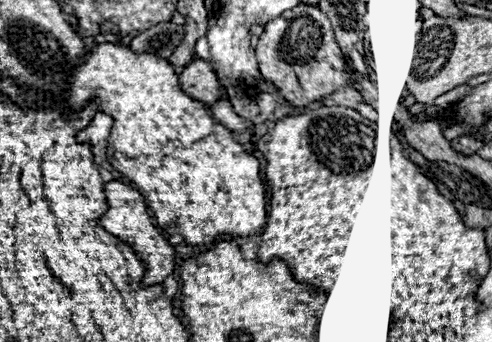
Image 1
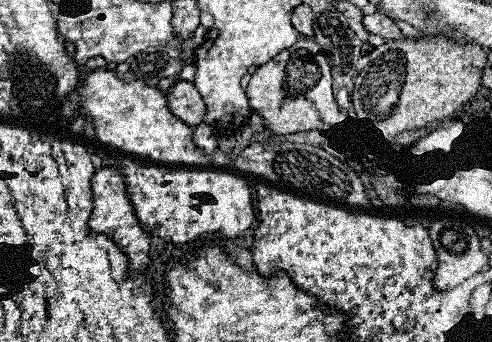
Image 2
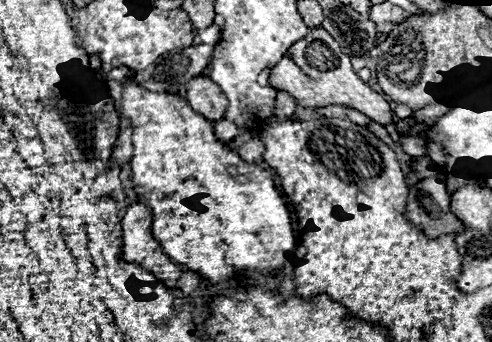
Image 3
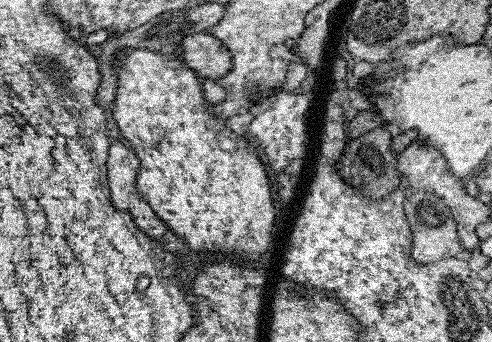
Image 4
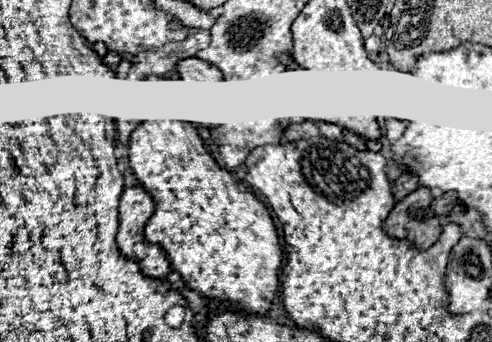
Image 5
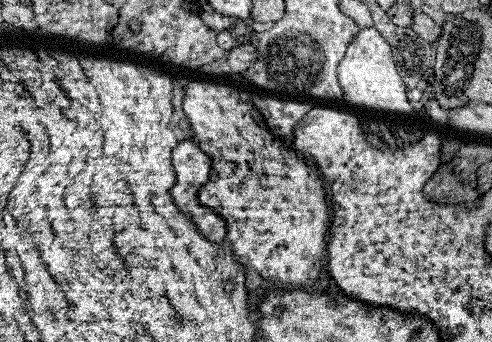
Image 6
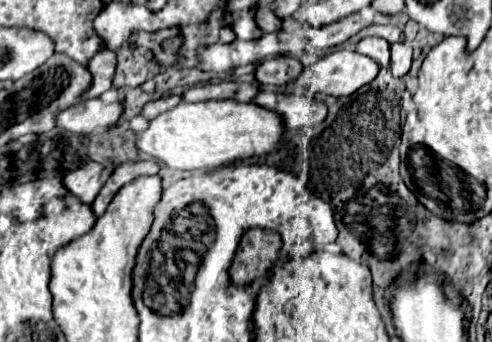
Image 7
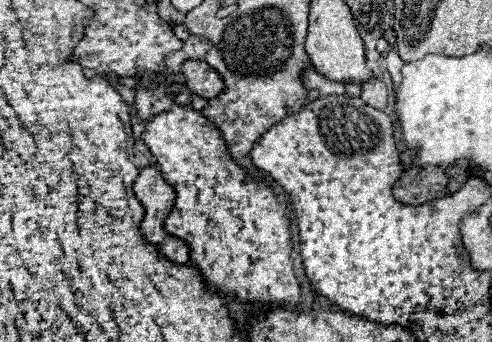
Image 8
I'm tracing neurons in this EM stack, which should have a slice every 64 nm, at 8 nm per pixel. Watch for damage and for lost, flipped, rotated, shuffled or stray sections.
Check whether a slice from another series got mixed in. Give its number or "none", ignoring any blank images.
7

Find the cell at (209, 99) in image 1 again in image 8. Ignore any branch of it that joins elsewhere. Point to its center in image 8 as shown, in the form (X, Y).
(203, 82)

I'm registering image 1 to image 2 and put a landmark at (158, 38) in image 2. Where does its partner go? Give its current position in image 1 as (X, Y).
(167, 14)

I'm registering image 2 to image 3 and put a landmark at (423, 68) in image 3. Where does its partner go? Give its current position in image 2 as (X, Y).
(400, 90)

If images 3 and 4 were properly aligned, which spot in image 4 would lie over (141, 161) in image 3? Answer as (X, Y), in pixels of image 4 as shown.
(124, 109)

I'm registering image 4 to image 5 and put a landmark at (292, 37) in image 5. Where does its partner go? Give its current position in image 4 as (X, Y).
(302, 33)

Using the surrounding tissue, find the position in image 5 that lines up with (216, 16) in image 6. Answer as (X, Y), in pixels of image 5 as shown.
(164, 5)

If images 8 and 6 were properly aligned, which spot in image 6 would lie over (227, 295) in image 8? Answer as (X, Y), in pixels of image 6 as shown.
(250, 277)

